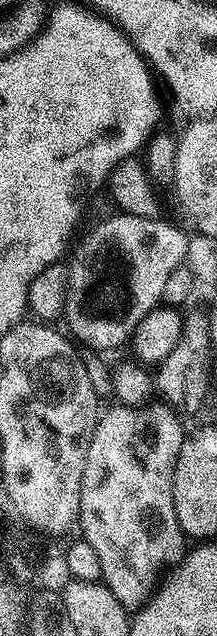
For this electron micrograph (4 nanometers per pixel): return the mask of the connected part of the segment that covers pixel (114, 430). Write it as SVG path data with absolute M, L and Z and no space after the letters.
M165 402L153 403L118 403L100 413L90 438L79 495L77 520L83 530L82 537L93 546L100 559L102 583L129 614L147 604L160 578L178 564L187 552L187 537L177 522L172 492L173 470L187 432L176 409Z

